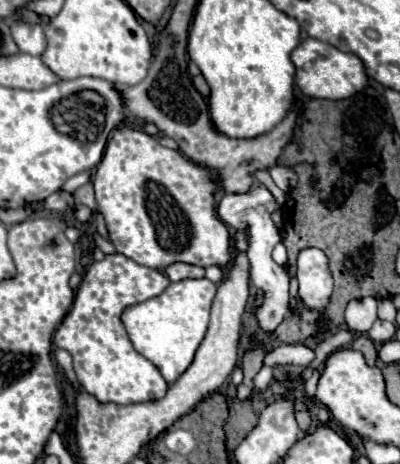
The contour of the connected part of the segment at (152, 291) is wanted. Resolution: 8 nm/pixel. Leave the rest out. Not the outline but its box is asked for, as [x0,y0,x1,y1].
[54,252,168,406]

